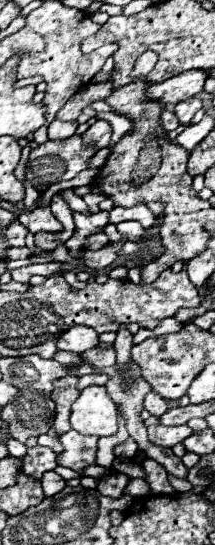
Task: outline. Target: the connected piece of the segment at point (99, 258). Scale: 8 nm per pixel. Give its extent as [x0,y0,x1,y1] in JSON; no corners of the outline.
[84,241,124,271]

